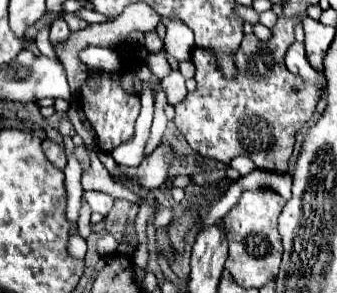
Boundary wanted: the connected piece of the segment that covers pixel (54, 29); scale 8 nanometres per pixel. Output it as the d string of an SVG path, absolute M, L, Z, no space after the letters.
M57 18L53 24L51 24L51 40L57 42L57 40L65 40L68 38L71 31L68 28L66 22L63 22L63 18Z

